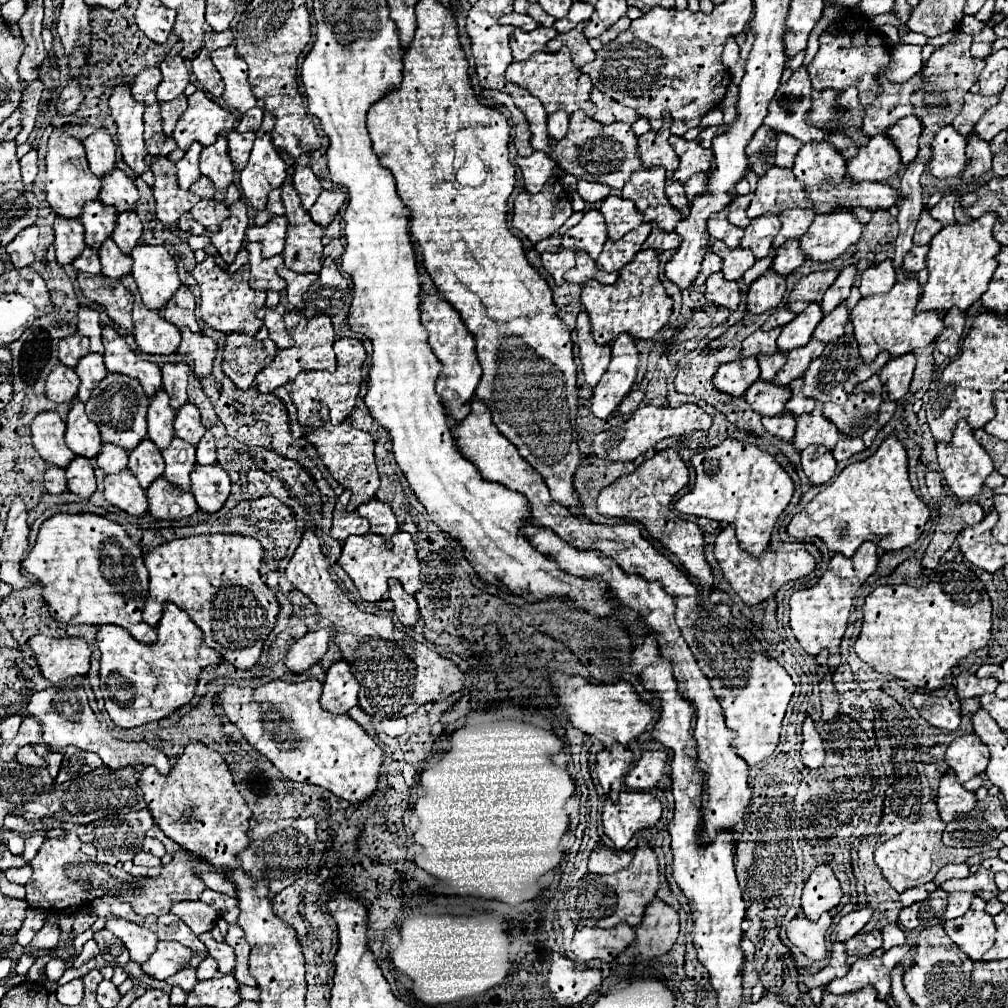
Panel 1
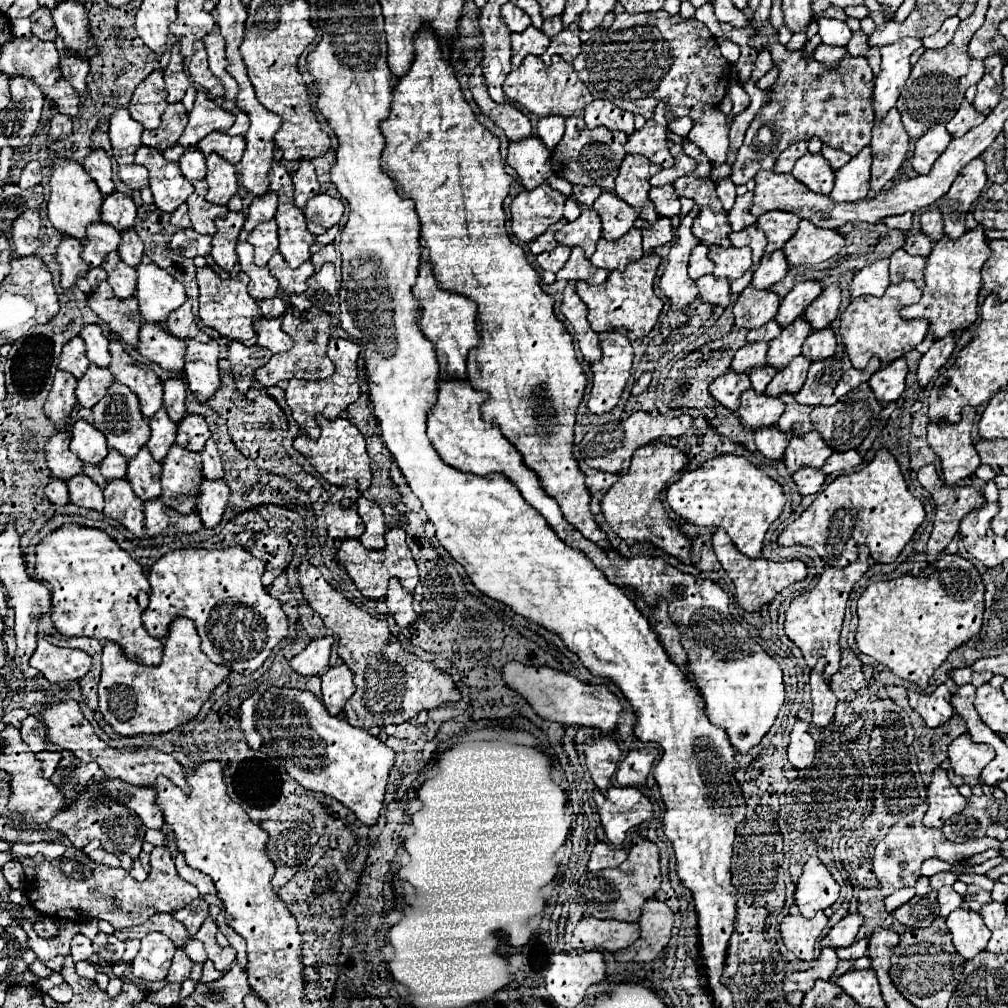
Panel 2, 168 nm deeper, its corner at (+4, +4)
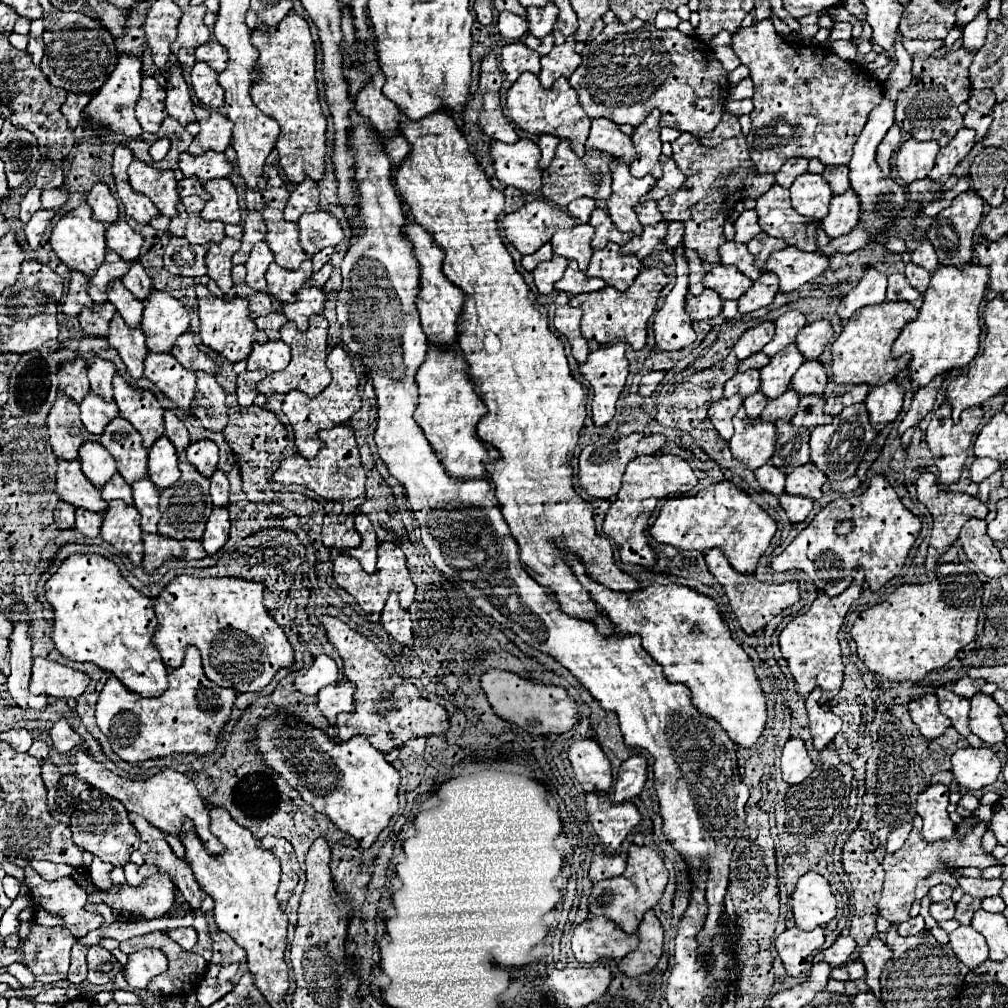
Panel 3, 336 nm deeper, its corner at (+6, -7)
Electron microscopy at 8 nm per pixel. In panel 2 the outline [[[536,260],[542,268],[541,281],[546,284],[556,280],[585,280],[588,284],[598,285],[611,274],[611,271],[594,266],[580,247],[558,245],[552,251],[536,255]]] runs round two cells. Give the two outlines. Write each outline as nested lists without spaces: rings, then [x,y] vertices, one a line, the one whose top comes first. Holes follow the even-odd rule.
[[[558,245],[552,251],[536,255],[537,263],[542,268],[541,281],[546,284],[553,284],[556,281],[556,274],[566,264],[570,254],[570,247]]]
[[[571,248],[568,261],[556,274],[556,280],[580,281],[585,280],[588,284],[598,285],[606,281],[611,271],[594,266],[583,252],[583,248]]]

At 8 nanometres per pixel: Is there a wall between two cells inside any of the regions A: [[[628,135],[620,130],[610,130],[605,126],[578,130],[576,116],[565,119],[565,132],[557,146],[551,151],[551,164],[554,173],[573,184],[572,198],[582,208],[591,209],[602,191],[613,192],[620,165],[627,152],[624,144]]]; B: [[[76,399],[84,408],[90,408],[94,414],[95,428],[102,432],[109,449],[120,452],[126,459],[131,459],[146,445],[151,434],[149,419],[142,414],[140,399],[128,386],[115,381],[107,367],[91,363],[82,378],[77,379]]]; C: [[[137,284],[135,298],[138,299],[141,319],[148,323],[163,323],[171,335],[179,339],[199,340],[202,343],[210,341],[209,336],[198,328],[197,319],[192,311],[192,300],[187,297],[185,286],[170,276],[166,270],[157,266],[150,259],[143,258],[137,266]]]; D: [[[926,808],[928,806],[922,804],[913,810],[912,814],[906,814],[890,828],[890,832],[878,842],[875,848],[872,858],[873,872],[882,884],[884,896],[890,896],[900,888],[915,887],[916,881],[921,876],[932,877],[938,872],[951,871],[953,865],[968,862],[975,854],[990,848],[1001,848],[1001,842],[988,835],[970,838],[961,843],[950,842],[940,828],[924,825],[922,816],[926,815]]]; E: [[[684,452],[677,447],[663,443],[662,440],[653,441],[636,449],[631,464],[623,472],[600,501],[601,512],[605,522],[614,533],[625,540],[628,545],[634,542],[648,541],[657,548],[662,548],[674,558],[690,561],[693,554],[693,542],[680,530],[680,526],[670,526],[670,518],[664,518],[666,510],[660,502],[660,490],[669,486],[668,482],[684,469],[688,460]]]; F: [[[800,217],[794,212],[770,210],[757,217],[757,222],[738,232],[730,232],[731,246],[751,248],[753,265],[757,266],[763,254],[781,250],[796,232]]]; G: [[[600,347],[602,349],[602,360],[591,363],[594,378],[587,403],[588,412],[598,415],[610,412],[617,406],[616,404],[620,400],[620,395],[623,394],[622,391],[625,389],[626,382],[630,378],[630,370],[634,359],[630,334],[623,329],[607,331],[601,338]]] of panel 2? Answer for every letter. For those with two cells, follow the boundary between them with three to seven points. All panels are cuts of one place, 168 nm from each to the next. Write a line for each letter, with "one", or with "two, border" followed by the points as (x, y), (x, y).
A: two, border (573, 185), (576, 183), (584, 185), (595, 184), (603, 190)
B: two, border (114, 380), (103, 395), (91, 409)
C: two, border (187, 297), (164, 320), (164, 323)
D: two, border (952, 865), (937, 857), (929, 857), (920, 867), (919, 873), (921, 875)
E: one
F: two, border (755, 222), (755, 225), (765, 236), (765, 252)
G: one

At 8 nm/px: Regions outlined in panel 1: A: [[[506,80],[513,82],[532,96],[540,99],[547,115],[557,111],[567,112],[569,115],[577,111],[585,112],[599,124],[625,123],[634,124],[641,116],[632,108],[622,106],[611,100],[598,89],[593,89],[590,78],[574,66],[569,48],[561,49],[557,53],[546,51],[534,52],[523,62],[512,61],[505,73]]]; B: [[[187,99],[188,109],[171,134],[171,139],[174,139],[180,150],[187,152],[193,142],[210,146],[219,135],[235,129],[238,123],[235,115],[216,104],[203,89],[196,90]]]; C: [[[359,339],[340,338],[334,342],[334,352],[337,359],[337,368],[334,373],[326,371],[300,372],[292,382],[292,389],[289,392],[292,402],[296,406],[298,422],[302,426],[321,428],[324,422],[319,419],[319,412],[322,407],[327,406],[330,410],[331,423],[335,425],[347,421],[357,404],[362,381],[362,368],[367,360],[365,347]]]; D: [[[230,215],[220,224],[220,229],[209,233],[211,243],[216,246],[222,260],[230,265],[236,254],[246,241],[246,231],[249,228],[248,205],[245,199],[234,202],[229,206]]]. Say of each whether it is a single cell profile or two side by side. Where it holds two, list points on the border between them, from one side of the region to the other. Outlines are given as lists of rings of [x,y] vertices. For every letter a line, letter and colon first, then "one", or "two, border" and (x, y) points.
A: two, border (592, 88), (589, 93), (589, 99), (595, 110), (593, 117)
B: one
C: one
D: one

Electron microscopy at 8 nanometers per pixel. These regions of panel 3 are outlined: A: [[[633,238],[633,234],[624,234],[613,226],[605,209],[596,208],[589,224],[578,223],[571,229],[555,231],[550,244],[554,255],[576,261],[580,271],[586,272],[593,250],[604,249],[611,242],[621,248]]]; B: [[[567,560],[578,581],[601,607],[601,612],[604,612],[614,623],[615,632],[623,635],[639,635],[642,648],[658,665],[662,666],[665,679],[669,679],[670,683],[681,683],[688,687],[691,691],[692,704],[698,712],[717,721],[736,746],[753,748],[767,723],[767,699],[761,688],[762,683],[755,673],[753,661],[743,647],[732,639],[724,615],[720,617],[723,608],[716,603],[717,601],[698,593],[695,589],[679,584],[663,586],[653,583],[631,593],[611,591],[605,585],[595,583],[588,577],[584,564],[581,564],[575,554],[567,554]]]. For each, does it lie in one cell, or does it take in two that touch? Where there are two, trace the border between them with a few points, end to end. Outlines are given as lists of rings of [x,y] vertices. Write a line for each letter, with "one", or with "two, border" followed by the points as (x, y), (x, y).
A: two, border (588, 224), (594, 230), (590, 242), (593, 249)
B: one

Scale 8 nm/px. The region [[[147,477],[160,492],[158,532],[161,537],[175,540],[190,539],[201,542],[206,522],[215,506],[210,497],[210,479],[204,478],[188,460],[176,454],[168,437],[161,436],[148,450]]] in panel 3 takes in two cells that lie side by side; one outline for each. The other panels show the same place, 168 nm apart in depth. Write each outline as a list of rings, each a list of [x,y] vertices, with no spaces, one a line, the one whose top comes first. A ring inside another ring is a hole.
[[[161,436],[148,450],[147,477],[158,491],[172,487],[181,477],[179,462],[181,457],[168,437]]]
[[[180,459],[181,477],[168,489],[160,492],[159,510],[161,518],[158,521],[158,532],[161,537],[175,540],[190,539],[201,542],[206,529],[206,522],[215,506],[210,497],[210,479],[204,478],[188,460]]]

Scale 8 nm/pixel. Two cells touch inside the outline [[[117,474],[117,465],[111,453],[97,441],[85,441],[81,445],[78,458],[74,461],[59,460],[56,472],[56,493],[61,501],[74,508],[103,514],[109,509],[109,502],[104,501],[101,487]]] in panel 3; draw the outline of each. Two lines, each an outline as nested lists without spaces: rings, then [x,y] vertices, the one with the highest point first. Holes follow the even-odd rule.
[[[85,441],[80,447],[77,460],[84,476],[97,488],[101,488],[117,474],[114,456],[97,441]]]
[[[59,460],[56,472],[56,493],[61,501],[74,508],[103,514],[109,509],[109,502],[104,501],[101,488],[88,481],[78,460]]]

